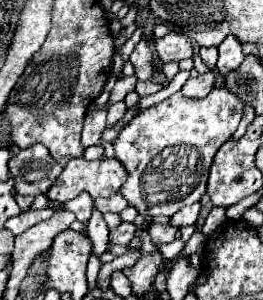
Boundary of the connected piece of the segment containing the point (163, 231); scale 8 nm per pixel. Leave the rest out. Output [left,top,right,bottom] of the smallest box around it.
[149,224,177,246]

